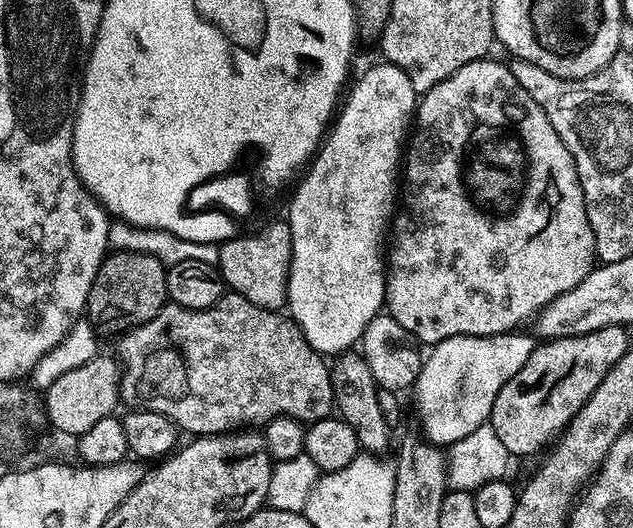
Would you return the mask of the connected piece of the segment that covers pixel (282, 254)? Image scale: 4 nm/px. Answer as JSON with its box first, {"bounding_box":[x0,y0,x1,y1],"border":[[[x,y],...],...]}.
{"bounding_box":[220,220,292,311],"border":[[[287,220],[272,221],[257,233],[237,235],[220,245],[220,275],[231,292],[242,295],[263,309],[280,311],[288,300],[288,272],[292,258],[292,236]]]}

